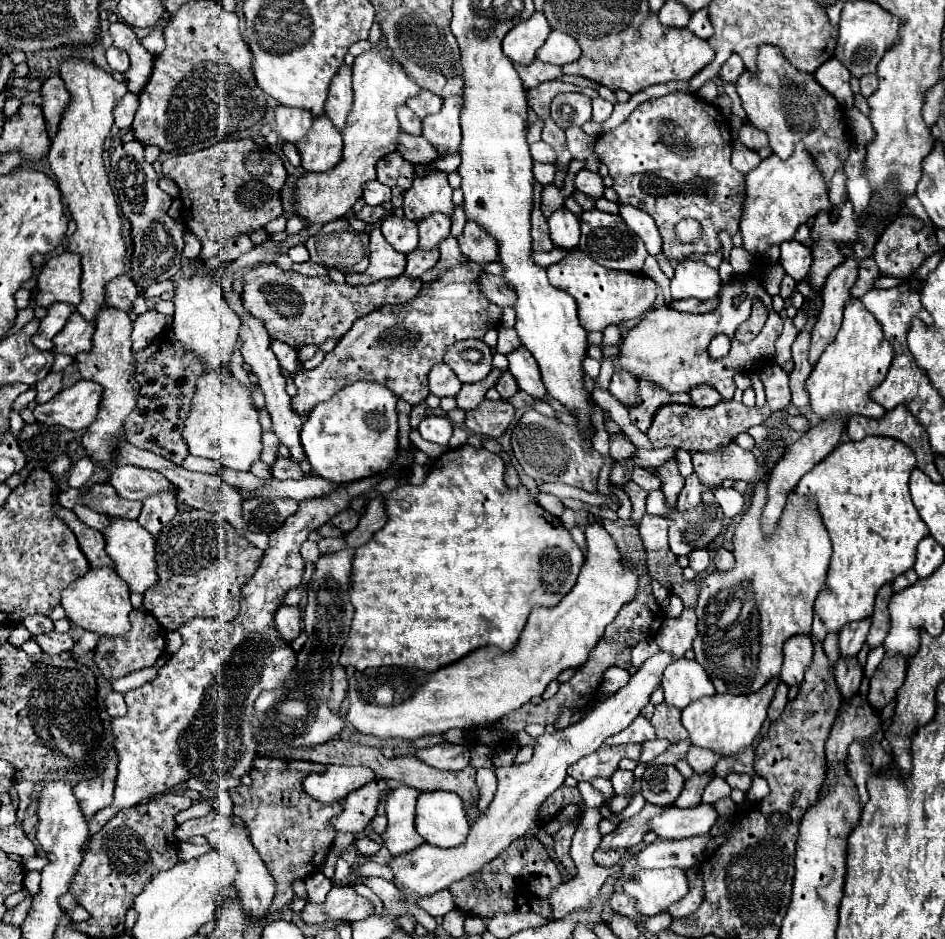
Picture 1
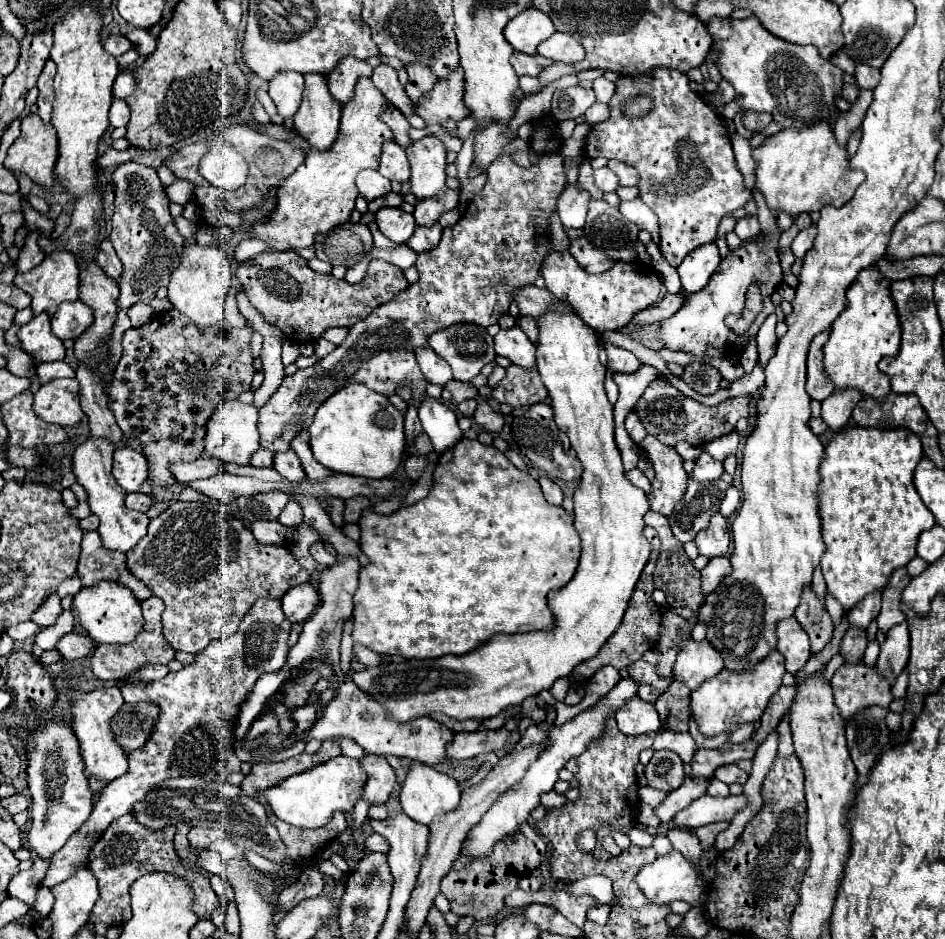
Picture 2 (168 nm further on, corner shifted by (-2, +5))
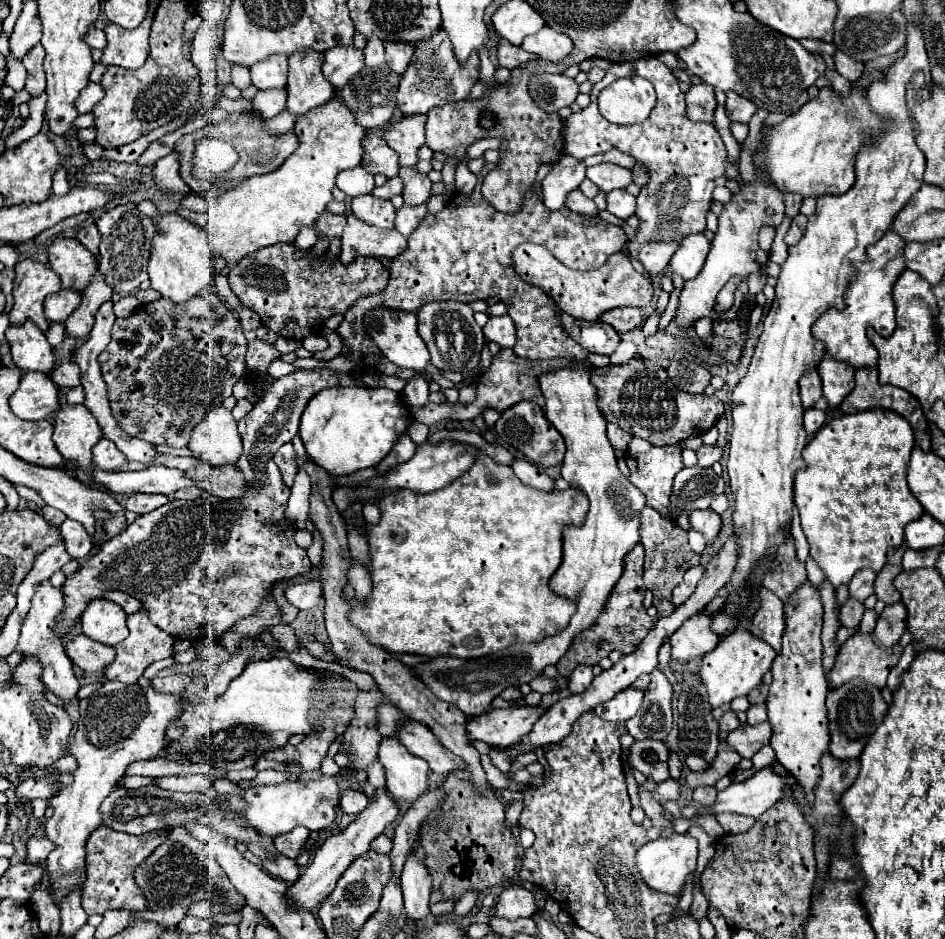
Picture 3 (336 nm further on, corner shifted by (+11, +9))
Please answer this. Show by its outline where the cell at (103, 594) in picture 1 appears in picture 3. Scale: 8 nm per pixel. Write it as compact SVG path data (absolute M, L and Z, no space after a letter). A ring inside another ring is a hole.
M93 600L81 618L83 634L95 642L115 646L129 634L125 610L109 600Z

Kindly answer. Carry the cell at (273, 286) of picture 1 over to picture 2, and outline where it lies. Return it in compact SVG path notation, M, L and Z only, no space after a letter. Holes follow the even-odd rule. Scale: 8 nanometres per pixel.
M262 252L242 262L236 270L250 304L262 314L262 318L280 328L292 342L314 342L328 328L350 328L358 320L366 318L380 304L390 302L400 290L408 286L404 272L384 260L372 260L372 270L358 284L348 284L332 274L318 274L308 268L306 260L290 252Z

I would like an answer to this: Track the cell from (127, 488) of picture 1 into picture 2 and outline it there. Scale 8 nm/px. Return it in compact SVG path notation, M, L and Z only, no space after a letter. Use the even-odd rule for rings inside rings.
M120 448L114 450L114 470L112 470L116 482L126 492L136 492L142 482L148 478L148 462L144 454L132 450L132 448Z

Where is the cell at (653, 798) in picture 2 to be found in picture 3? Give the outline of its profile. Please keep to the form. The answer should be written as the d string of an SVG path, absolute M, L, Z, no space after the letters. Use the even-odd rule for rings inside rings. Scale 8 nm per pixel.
M665 780L665 782L661 782L659 786L657 786L657 790L655 792L651 792L653 794L653 798L657 800L657 802L667 802L667 800L677 800L679 798L679 794L681 794L681 784L677 782L677 780Z

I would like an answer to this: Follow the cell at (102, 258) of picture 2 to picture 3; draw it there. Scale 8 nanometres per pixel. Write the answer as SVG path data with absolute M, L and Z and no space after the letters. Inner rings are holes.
M91 224L91 226L85 226L77 232L77 240L87 248L91 250L93 254L99 252L99 232L97 232L97 226Z

